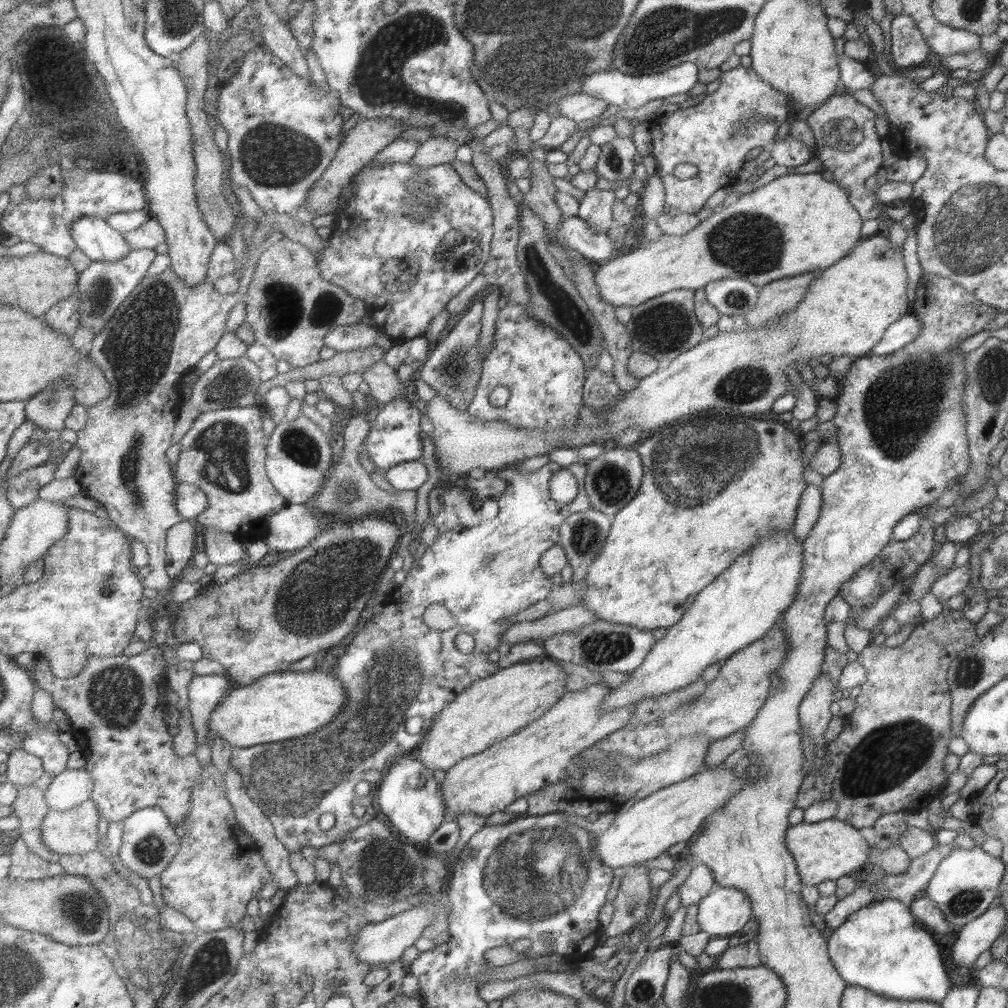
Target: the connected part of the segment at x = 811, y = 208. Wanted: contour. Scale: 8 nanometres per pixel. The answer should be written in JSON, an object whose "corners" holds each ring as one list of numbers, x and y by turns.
{"corners":[[781,171,775,179,755,190,741,195,738,200,711,214,685,235,671,236,661,233,657,241,642,236,628,252,621,252,602,263,594,272,593,283,599,297,616,306,635,308,642,302,675,289,697,290,705,284,722,278,749,281,756,287,764,287,772,280,797,274,797,272,821,272,833,262,843,258,858,241,861,234,861,218,848,202,848,195,836,181,824,180,820,172,785,174]]}

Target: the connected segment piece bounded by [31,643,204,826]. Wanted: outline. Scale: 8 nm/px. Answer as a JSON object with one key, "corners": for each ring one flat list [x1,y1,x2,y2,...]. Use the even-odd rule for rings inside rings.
{"corners":[[151,644,138,655,109,656,89,659,81,674,75,678,61,679,55,676,49,665,49,659,35,659,36,666,31,671,39,689,51,692,55,706,62,709,73,724,79,750,86,756,85,768,92,773,97,786,92,799,98,804,100,814,107,822,123,824,135,811,145,807,161,806,170,818,173,826,183,825,193,810,193,787,201,782,201,766,195,753,181,757,175,753,174,736,169,734,165,722,165,712,170,705,167,700,167,666,163,661,165,646]]}

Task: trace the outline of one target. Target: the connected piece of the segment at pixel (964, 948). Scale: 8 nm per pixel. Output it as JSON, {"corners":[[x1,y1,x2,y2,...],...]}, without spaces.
{"corners":[[1001,905,987,908,983,914,970,920,956,932,956,940,952,942,951,958,961,970,969,970,991,943,1003,932,1005,911]]}

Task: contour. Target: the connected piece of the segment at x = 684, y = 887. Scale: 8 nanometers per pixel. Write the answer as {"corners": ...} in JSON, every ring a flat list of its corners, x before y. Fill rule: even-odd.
{"corners":[[695,862,689,875,673,892,679,895,679,904,687,908,705,898,714,886,713,873,704,864]]}

